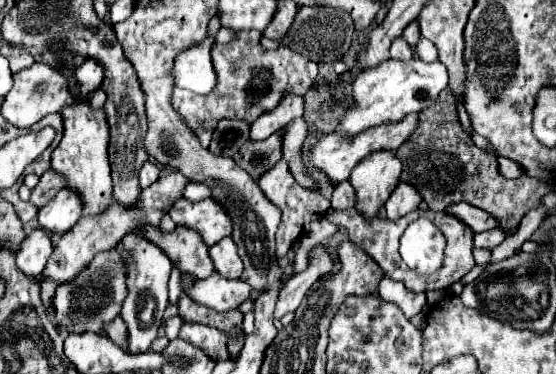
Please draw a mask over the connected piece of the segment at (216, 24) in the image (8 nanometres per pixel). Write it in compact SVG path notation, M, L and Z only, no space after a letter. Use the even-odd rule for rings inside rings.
M220 16L210 18L208 32L202 42L192 44L174 58L172 78L178 88L192 90L194 94L206 94L214 88L214 68L210 60L210 48L220 30Z

